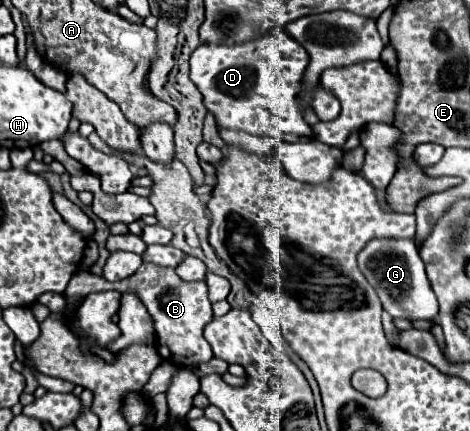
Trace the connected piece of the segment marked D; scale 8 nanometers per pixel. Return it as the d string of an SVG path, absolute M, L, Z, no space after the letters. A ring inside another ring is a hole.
M275 27L269 35L263 35L259 39L245 41L241 45L219 45L219 43L201 43L195 53L191 55L191 81L199 85L201 93L205 95L205 107L215 115L217 127L227 129L241 129L251 135L271 135L279 137L283 141L311 141L313 131L303 119L301 113L301 101L297 95L305 89L303 77L305 69L309 65L307 51L287 35L285 29Z

